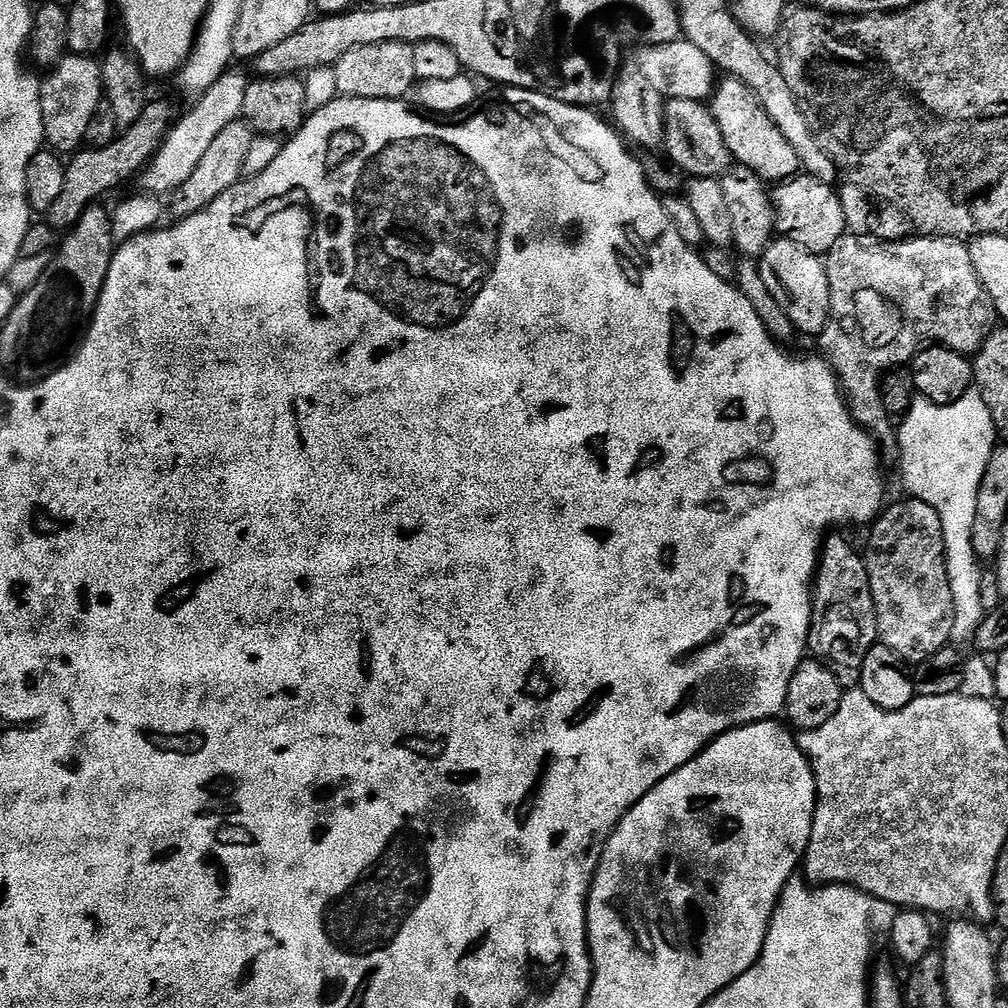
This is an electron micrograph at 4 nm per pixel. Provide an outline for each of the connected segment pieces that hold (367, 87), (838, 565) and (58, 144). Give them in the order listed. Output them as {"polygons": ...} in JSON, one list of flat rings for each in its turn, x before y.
{"polygons":[[[378,42,374,46,358,46,350,50,350,54,342,54,334,67,339,95,350,98,403,100,417,83,414,74,414,47,402,42]],[[840,534,825,536,824,544,820,548,820,563,816,566,816,579,812,589,812,625,808,631,808,646,811,655,826,665,834,678,838,678,840,687,852,690,859,685,862,662,866,662,866,654,878,642,876,611,865,557,856,553,855,546,846,537,836,535]],[[68,54,45,76,40,80,40,105,47,147,60,154,75,153,86,141,86,130,98,106,106,100,101,65,91,56]]]}

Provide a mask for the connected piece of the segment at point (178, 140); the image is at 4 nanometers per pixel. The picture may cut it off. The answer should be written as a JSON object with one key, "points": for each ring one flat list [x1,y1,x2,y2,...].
{"points":[[235,70,223,72,218,78,218,82,214,82,214,86,207,88,197,99,199,101,189,114,182,119,179,117,173,123,159,151,141,173,140,182,147,193,155,196,175,193,182,182,186,182,187,178,194,174,198,162,206,154,207,147,213,144,214,138,218,138,218,133,226,130,226,126,230,126,230,122,243,117,242,102,246,102,246,90,249,83,250,76,244,72,235,72]]}

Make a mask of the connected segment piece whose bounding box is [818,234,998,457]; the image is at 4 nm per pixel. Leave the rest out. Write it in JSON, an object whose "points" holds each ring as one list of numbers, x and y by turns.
{"points":[[848,234,828,253,826,274,830,278,830,318,820,331,819,351,840,381,840,391,848,401,852,417,871,434,885,457,895,457,898,452,898,432,893,417,889,416,886,406,882,406,880,393,884,373,911,365,918,349,927,344,965,354,979,352,998,320,992,299,986,294,970,262,968,244,948,236,920,234,915,238,886,244,862,242,861,237]]}

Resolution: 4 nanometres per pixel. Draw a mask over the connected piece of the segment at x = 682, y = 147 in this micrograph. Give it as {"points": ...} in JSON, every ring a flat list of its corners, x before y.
{"points":[[668,100,665,103,662,148,667,159,692,178,720,178,734,164,730,150,722,138,722,130,718,130,718,122,714,122,711,111,703,103,695,100]]}

